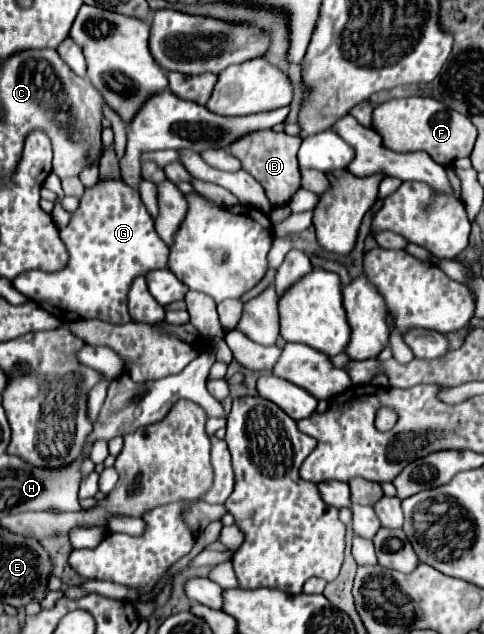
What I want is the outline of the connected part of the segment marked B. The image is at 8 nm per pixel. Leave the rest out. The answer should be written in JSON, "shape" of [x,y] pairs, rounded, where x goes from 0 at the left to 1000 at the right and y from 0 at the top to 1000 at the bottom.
{"shape":[[[539,205],[523,208],[523,215],[506,215],[473,233],[481,246],[490,246],[502,259],[502,268],[514,271],[543,297],[564,325],[589,325],[605,312],[605,306],[622,297],[622,271],[614,259],[614,237],[622,230],[618,215],[597,215],[589,208]]]}

